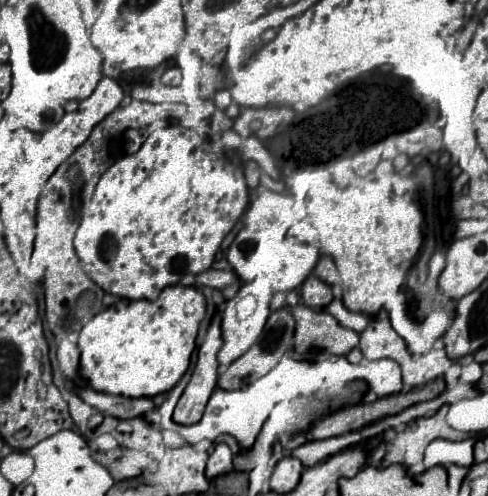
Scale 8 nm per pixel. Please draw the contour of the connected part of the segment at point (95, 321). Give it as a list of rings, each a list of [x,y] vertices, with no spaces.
[[[167,286],[157,300],[119,300],[119,306],[111,306],[91,318],[79,334],[81,348],[81,378],[99,392],[119,394],[119,396],[159,396],[169,392],[191,364],[191,354],[195,350],[195,340],[199,334],[199,324],[205,318],[207,302],[201,290],[195,286]]]

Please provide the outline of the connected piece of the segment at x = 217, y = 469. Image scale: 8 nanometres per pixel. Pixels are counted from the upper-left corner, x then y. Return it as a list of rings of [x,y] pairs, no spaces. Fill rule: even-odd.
[[[217,444],[213,454],[209,456],[209,462],[205,466],[205,474],[209,480],[221,476],[221,474],[227,474],[233,470],[233,454],[229,450],[227,444]]]

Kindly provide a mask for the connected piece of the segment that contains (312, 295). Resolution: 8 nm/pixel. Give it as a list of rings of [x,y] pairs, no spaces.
[[[311,276],[307,278],[307,282],[301,286],[301,298],[307,306],[311,308],[325,308],[331,304],[331,300],[335,298],[333,296],[333,290],[329,284],[321,282],[319,278]]]

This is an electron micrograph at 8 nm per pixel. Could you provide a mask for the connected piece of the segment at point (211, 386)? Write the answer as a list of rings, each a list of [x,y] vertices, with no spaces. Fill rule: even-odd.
[[[219,318],[213,320],[205,342],[199,346],[197,352],[197,364],[191,374],[189,384],[185,386],[175,412],[173,412],[173,422],[189,426],[195,424],[203,418],[205,406],[209,402],[209,396],[215,390],[217,382],[217,358],[215,354],[221,348],[221,330],[219,330]]]

